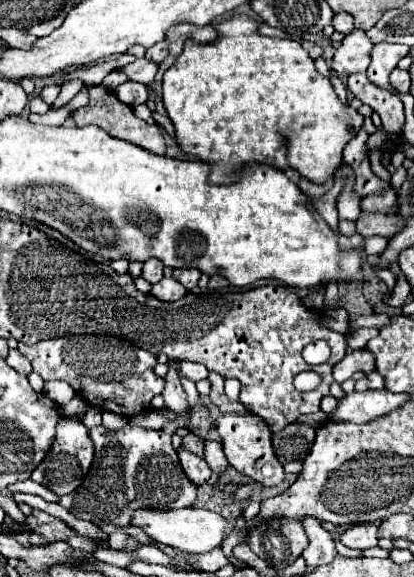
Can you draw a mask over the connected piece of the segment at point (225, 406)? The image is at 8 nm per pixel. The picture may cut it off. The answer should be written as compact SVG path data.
M210 373L208 381L212 383L212 391L210 391L210 401L224 413L232 411L232 413L244 413L246 409L242 407L242 403L232 403L226 393L224 393L224 377L220 377L218 373Z

